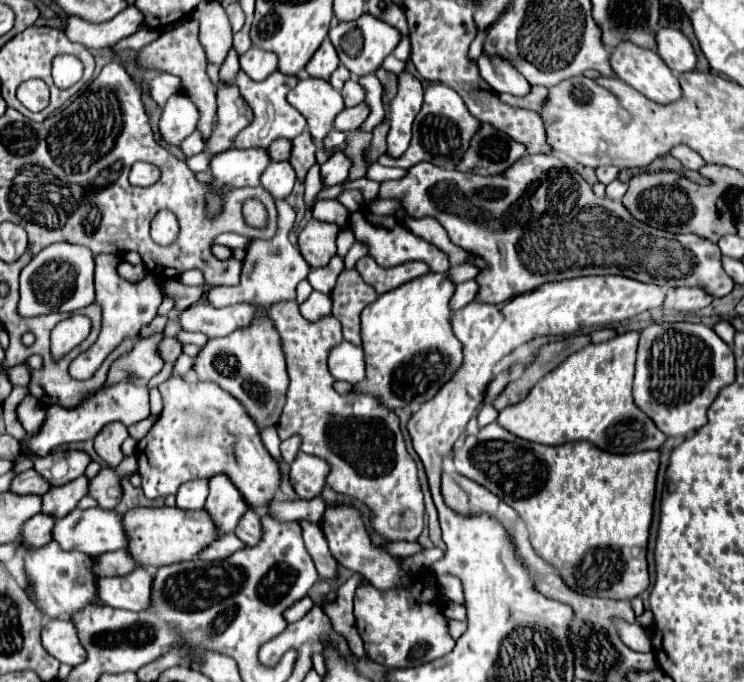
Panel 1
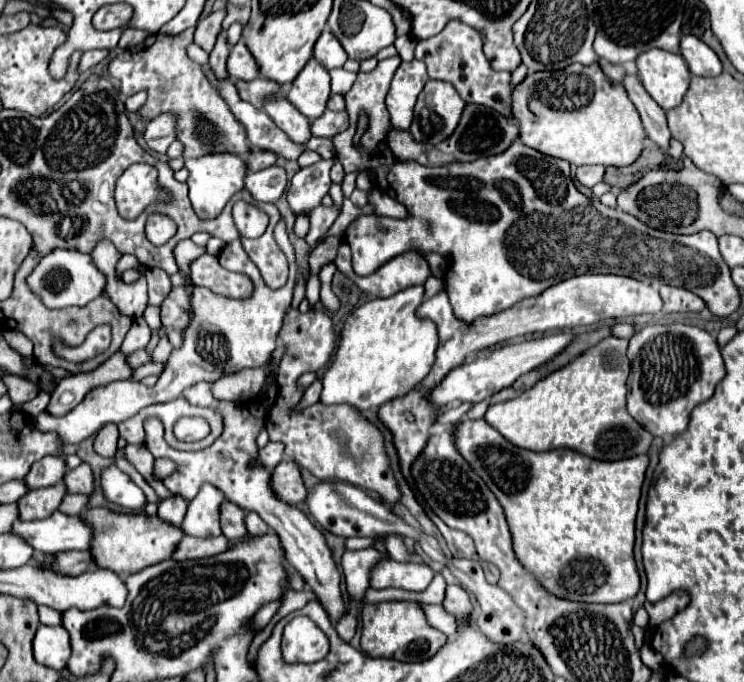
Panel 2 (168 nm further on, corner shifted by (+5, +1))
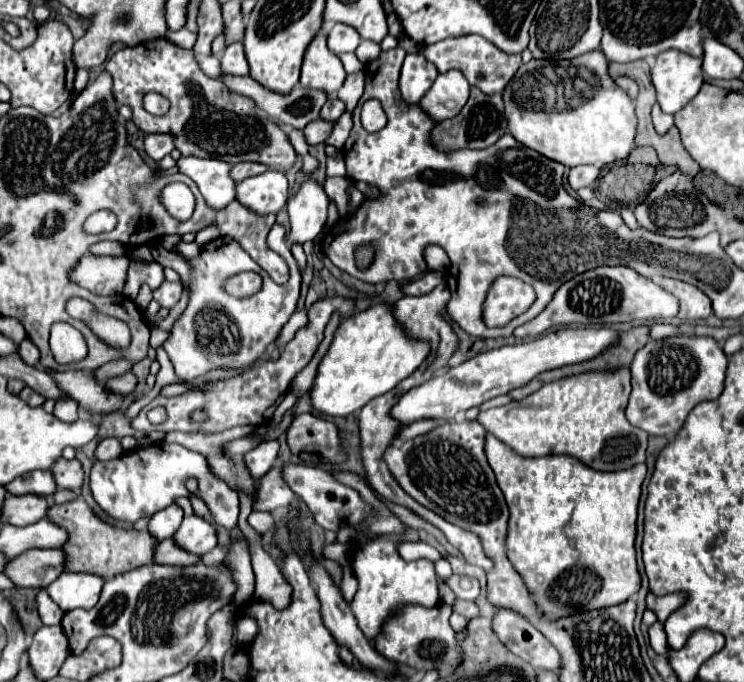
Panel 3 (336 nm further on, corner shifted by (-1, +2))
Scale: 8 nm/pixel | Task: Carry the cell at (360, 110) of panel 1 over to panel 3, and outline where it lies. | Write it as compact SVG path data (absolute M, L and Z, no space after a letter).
M317 119L313 123L309 123L303 133L307 135L307 143L309 145L319 145L319 143L325 143L327 137L331 135L335 123L333 121L323 121L323 119Z

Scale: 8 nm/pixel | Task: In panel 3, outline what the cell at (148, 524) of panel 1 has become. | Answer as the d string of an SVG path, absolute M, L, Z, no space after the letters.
M81 497L63 505L51 505L47 517L69 531L69 541L63 549L67 551L67 569L75 573L97 573L105 579L111 579L119 573L127 573L131 569L151 563L155 545L159 545L159 541L155 541L155 537L151 537L147 529L121 529L101 521Z

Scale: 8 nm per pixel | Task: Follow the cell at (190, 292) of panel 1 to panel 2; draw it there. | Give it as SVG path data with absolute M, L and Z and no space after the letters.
M147 268L145 276L147 276L147 286L149 286L149 304L159 306L159 302L171 290L171 280L161 268Z

